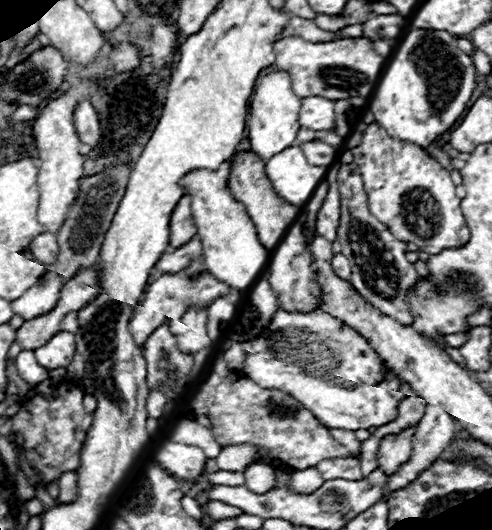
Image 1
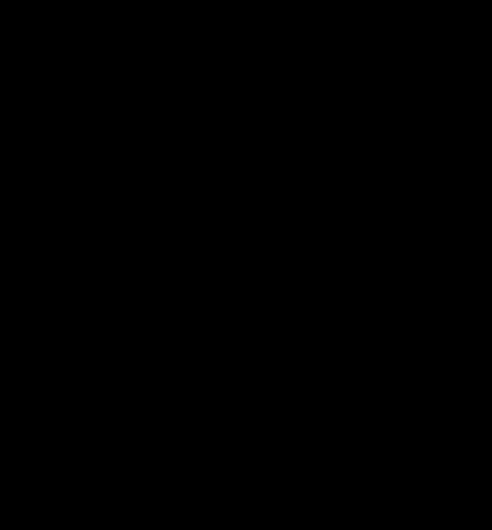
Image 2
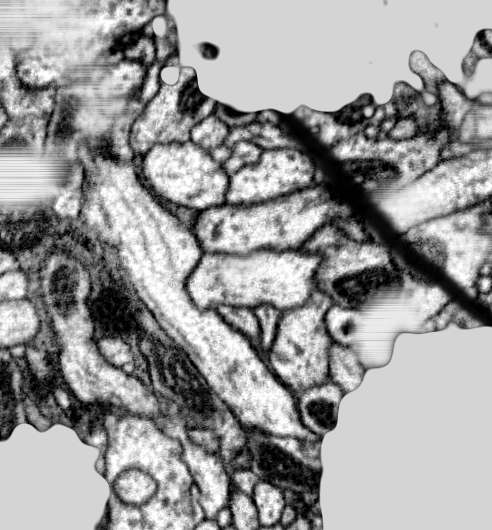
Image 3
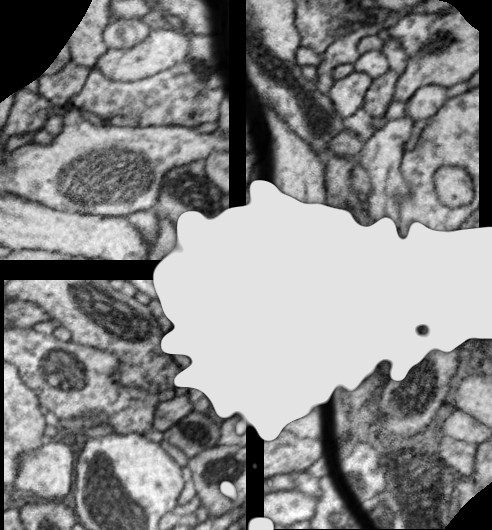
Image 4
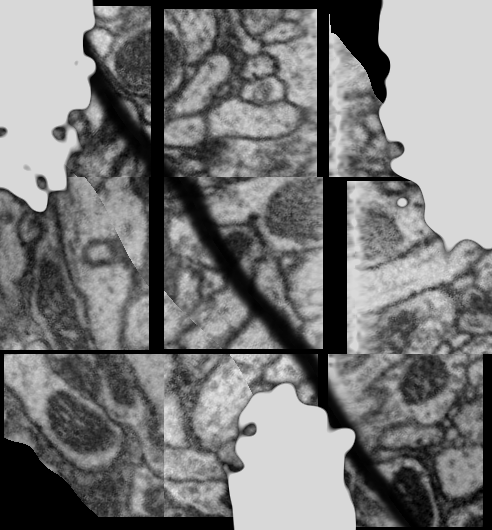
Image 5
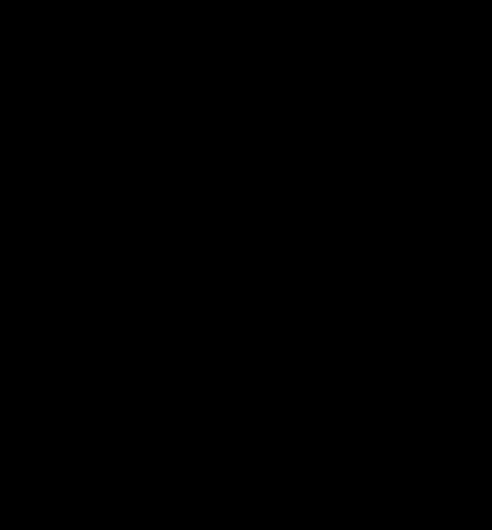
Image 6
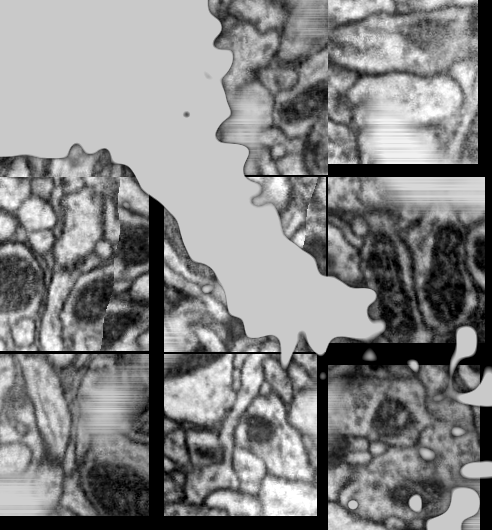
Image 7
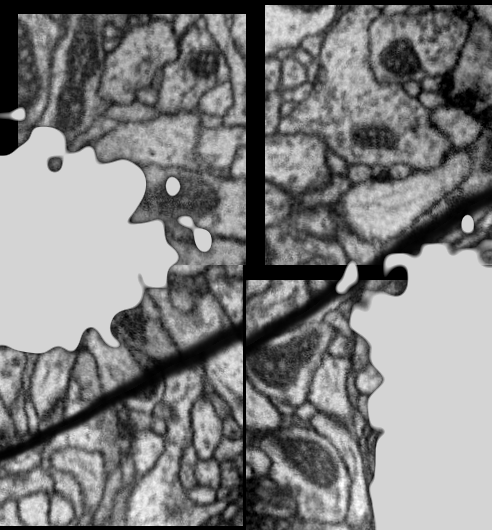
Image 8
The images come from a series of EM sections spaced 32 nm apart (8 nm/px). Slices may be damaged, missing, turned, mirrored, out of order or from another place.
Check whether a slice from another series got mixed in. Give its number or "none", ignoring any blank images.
none

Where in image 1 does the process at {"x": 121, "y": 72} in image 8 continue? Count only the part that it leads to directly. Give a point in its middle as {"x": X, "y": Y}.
{"x": 330, "y": 1}

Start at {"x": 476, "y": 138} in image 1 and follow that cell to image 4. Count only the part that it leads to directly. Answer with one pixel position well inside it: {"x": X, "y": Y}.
{"x": 47, "y": 472}

